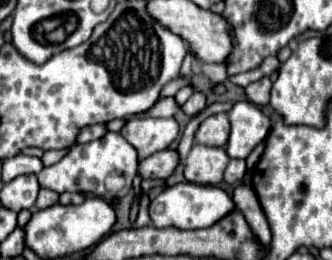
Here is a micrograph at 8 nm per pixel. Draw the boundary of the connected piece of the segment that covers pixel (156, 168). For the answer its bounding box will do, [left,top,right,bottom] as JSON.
[137,148,179,180]

